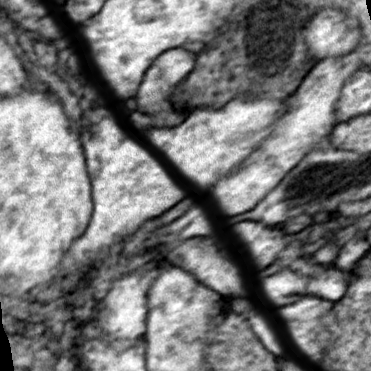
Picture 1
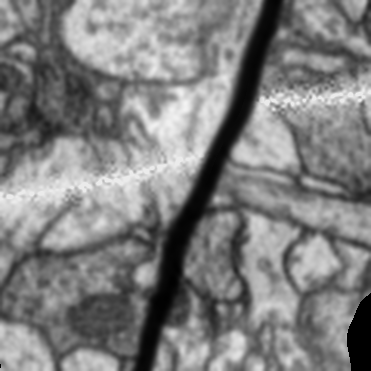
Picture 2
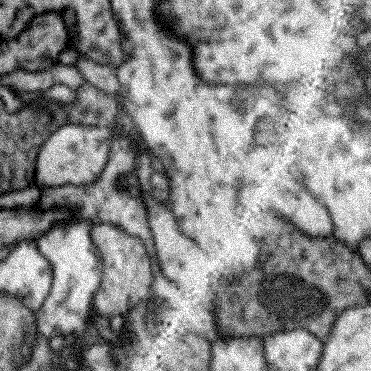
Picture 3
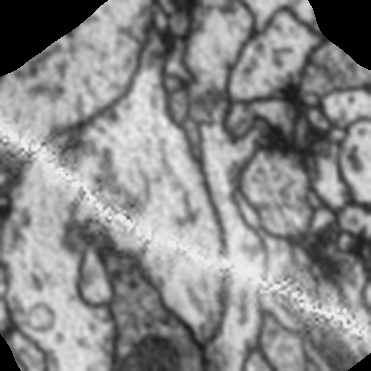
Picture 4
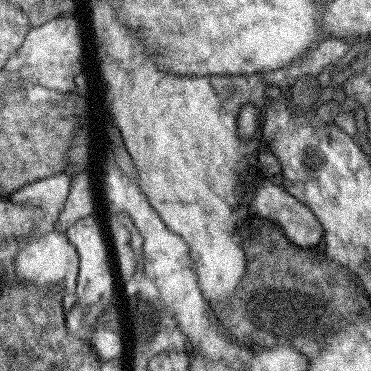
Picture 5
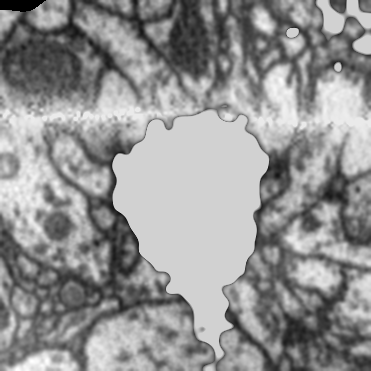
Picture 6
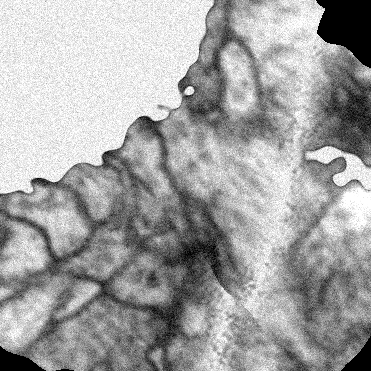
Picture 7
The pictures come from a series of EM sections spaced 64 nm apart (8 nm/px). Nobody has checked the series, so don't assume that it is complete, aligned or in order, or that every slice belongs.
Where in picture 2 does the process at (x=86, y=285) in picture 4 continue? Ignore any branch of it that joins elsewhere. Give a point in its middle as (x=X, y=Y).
(x=109, y=204)

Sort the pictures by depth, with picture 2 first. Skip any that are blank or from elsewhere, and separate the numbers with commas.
2, 3, 7, 5, 6, 1, 4

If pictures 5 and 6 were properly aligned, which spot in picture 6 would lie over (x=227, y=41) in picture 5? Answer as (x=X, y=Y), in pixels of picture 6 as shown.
(x=152, y=335)

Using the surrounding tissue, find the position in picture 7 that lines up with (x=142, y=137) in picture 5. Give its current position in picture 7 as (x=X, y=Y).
(x=237, y=223)

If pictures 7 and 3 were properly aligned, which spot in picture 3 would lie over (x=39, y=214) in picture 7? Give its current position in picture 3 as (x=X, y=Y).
(x=63, y=280)

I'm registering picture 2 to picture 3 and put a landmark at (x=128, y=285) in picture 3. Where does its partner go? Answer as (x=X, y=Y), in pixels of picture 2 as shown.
(x=203, y=268)

